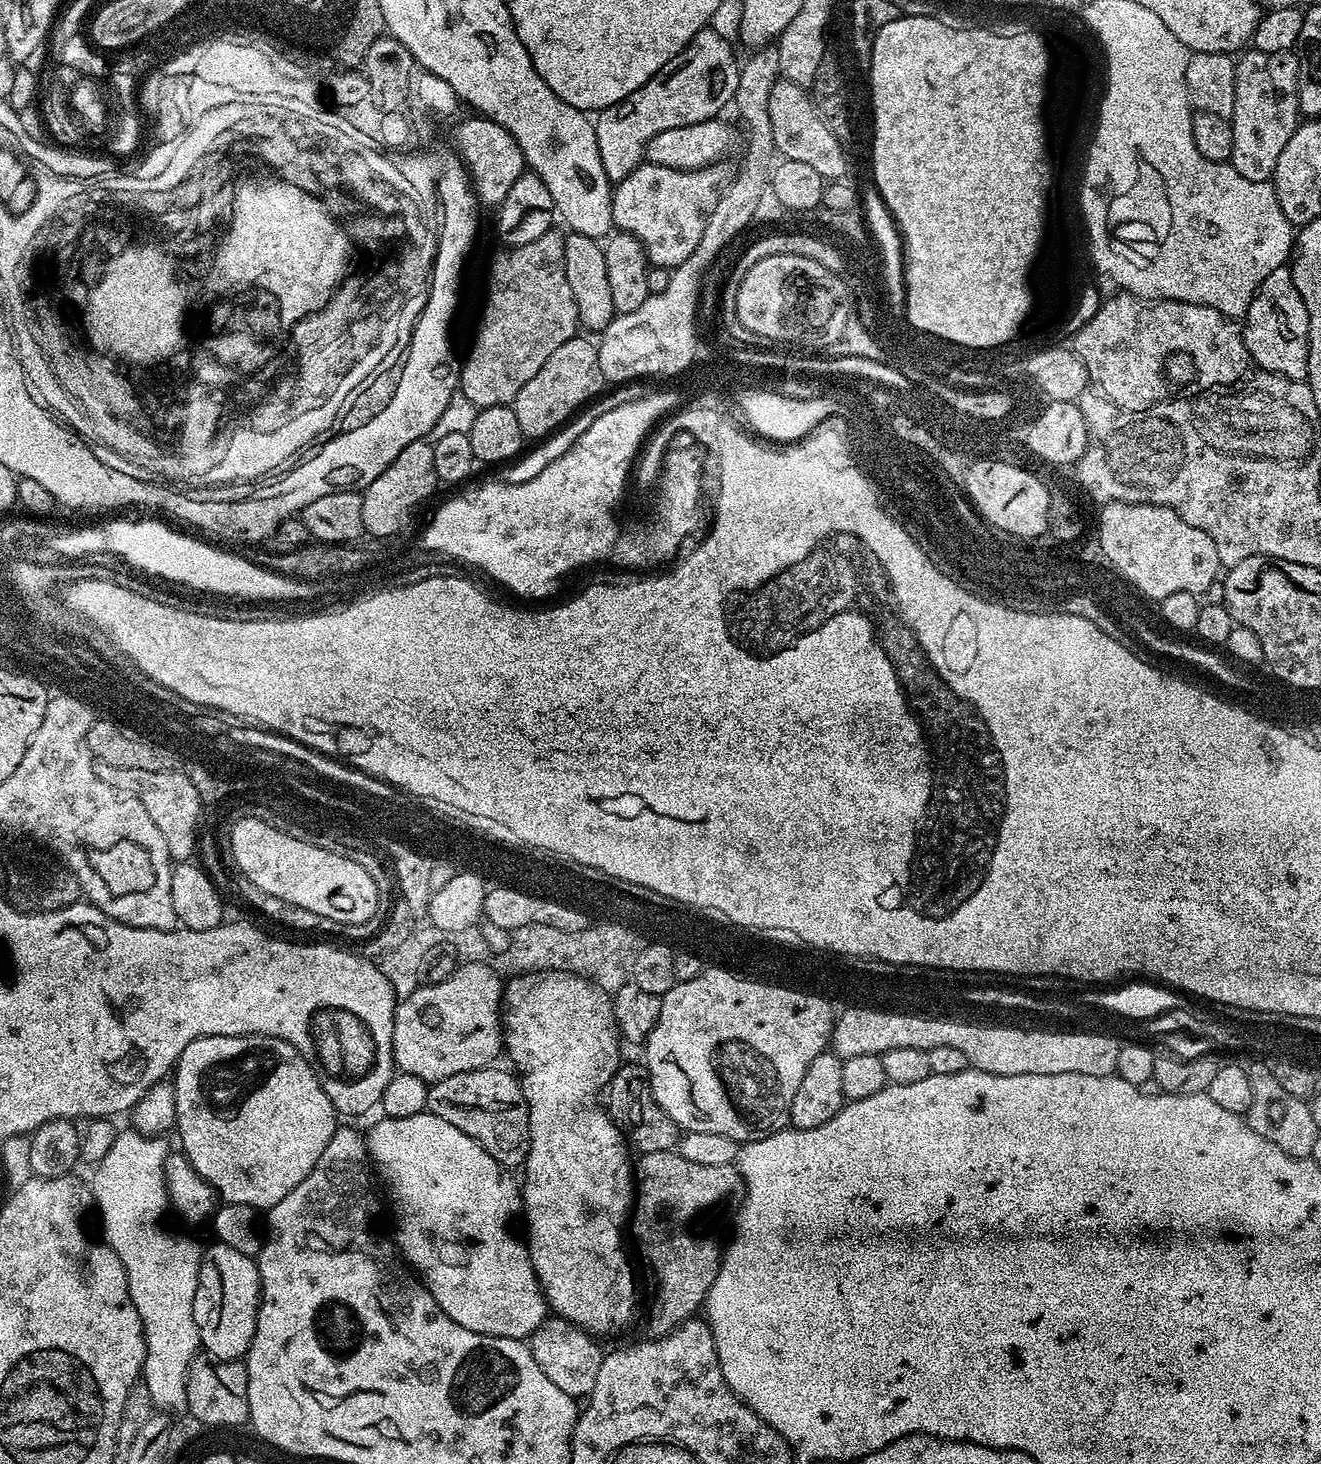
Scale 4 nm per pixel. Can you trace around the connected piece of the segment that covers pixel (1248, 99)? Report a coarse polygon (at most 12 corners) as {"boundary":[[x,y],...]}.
{"boundary":[[1295,51],[1235,61],[1234,171],[1271,181],[1298,126]]}

